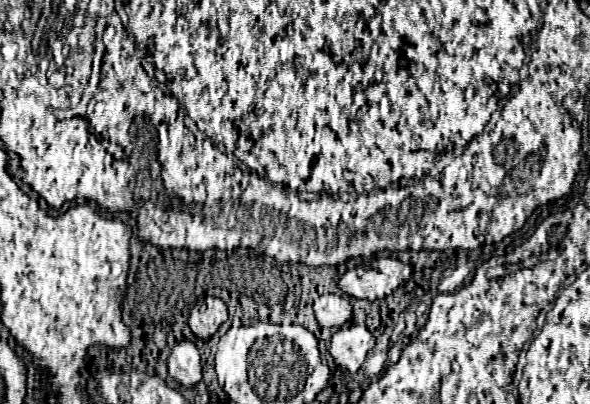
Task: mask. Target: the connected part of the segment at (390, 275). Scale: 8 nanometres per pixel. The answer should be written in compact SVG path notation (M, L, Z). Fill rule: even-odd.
M384 257L384 259L372 259L366 265L360 265L356 269L348 269L340 277L340 289L356 299L384 299L394 289L410 281L414 269L412 265L406 265L398 259Z

